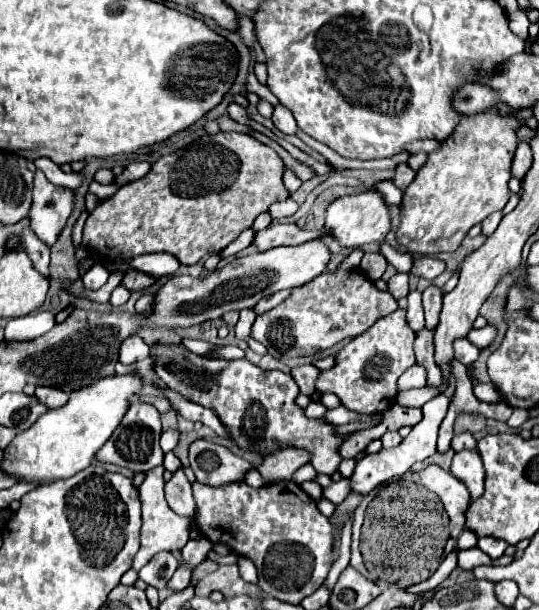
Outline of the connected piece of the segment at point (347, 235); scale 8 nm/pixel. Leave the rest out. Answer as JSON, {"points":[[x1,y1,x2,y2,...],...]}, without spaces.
{"points":[[378,190,342,196,334,200,326,210,326,226,332,228,332,234,340,242,340,246,348,246,348,248,358,248,368,242,382,242,392,228,388,204,384,202,382,192]]}

